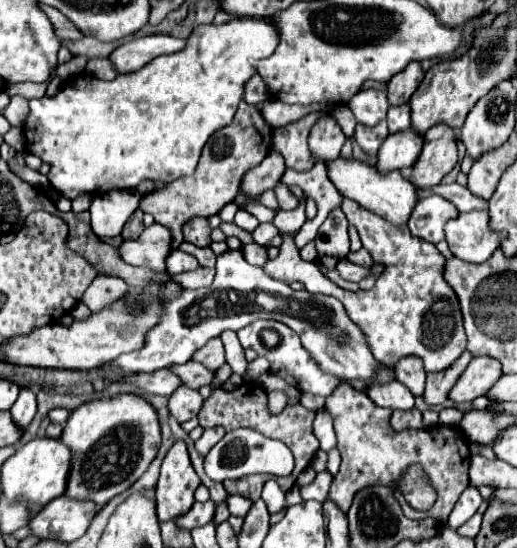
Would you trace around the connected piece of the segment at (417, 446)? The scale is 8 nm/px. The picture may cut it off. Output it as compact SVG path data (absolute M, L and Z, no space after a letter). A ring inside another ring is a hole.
M339 385L325 401L325 409L331 413L335 421L335 433L337 433L337 449L341 451L341 469L333 477L331 489L327 499L333 501L343 513L351 507L353 495L367 487L367 485L387 485L395 487L401 473L411 463L421 463L425 473L431 477L433 487L437 489L437 501L428 511L419 511L412 508L402 493L395 491L395 498L401 505L405 516L414 520L433 517L438 524L446 524L448 516L459 499L459 487L465 491L467 487L467 465L469 465L469 441L459 425L445 427L435 425L427 431L417 429L405 429L405 431L393 431L389 425L391 409L377 407L363 391L355 391L349 385ZM463 471L463 483L459 483L459 473Z

